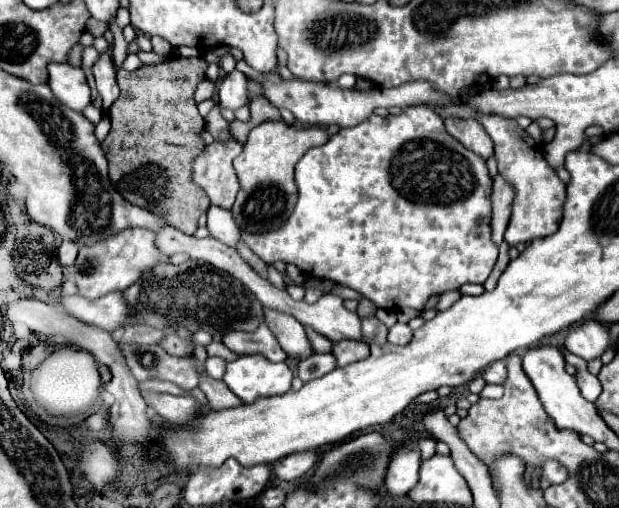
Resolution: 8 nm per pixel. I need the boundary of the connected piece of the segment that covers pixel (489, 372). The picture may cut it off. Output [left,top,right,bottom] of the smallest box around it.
[481,361,507,385]

